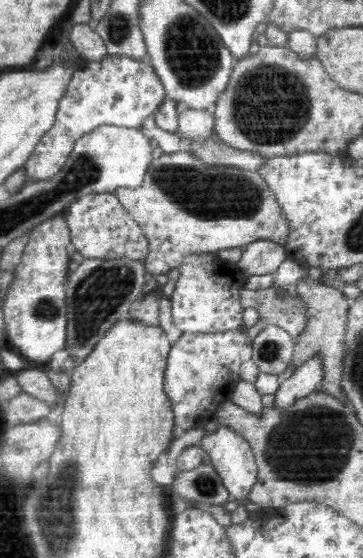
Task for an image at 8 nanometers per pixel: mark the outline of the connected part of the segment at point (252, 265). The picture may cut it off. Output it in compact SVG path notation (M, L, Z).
M258 240L244 248L237 268L248 278L255 275L274 274L284 260L286 249L270 240Z

